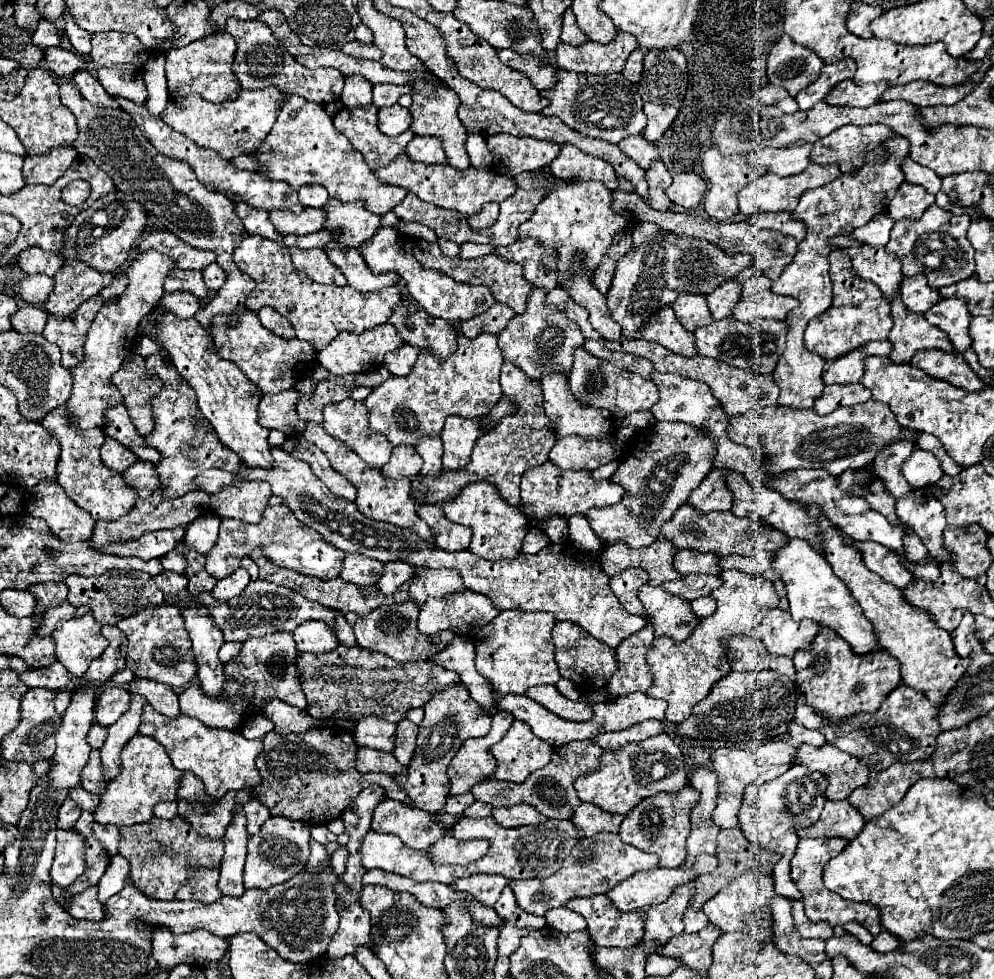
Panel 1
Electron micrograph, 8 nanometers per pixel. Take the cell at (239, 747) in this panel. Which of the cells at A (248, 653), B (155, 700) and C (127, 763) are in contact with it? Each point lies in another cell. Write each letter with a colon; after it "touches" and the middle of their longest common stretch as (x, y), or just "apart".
A: touches (207, 725)
B: touches (161, 713)
C: touches (163, 748)

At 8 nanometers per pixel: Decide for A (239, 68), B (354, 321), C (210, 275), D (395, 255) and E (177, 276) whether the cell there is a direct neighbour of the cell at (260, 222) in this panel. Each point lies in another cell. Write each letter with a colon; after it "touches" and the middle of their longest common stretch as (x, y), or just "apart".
A: apart
B: touches (264, 237)
C: apart
D: apart
E: apart

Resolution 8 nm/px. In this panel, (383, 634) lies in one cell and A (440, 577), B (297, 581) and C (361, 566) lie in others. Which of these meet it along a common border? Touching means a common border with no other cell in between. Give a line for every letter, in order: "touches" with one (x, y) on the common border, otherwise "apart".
A: touches (414, 602)
B: touches (376, 608)
C: apart

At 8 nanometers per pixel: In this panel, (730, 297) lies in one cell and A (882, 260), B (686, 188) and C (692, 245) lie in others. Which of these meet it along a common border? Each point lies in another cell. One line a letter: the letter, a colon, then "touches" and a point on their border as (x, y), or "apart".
A: apart
B: apart
C: touches (719, 285)

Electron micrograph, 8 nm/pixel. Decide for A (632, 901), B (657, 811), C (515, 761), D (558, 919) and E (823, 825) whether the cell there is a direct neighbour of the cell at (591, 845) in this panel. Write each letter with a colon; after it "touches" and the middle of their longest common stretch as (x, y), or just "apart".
A: touches (630, 876)
B: touches (639, 848)
C: apart
D: touches (554, 908)
E: apart

